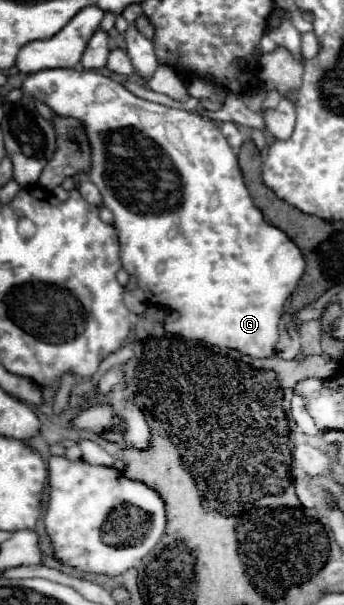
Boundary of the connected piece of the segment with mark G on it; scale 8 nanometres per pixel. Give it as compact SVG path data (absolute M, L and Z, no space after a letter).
M69 68L41 70L35 74L29 74L23 80L21 92L33 100L45 102L57 116L73 116L85 126L85 132L89 136L89 146L91 146L91 168L89 168L87 176L99 188L101 196L103 196L103 204L107 208L111 208L111 212L113 212L115 228L119 230L121 264L127 270L127 274L137 278L139 288L145 292L145 298L151 304L165 306L165 308L175 310L179 314L179 318L173 322L173 328L181 330L177 334L183 338L189 338L189 340L201 340L201 342L211 344L211 346L239 350L241 354L247 354L253 358L273 356L277 340L279 340L279 320L283 314L283 306L285 306L287 298L291 296L291 292L297 288L299 278L303 276L305 258L303 258L301 250L295 246L295 242L283 230L269 224L263 218L261 210L253 204L249 190L243 182L243 174L241 174L241 168L237 164L237 156L235 156L233 148L227 144L219 126L215 126L215 122L211 122L209 118L205 118L197 112L187 112L181 108L171 108L171 106L163 106L157 102L143 100L143 98L131 94L123 84L119 84L119 82L111 80L109 76L103 76L95 70L75 70L75 68L71 68L71 70Z

